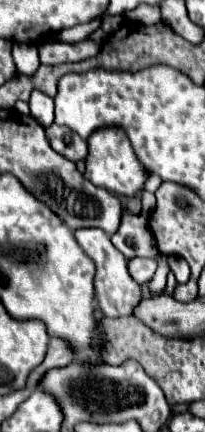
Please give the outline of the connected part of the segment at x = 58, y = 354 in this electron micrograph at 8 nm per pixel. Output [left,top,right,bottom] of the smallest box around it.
[28,339,76,387]

